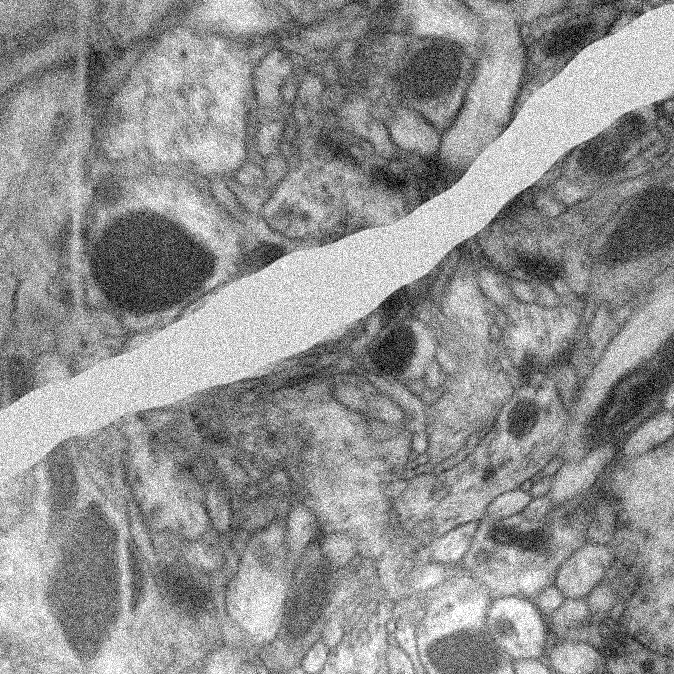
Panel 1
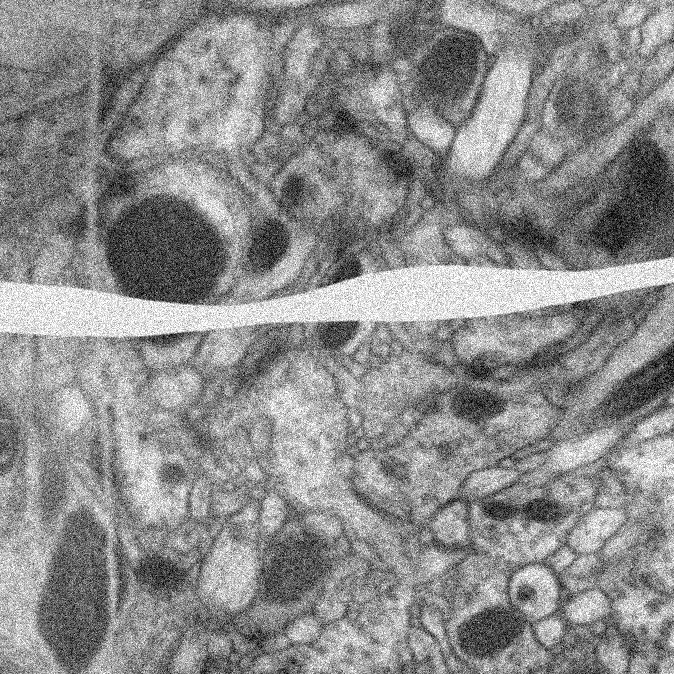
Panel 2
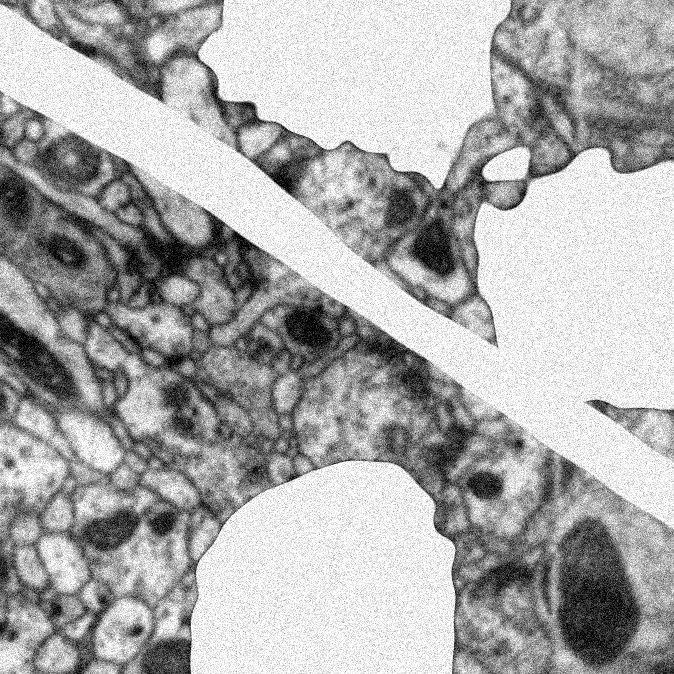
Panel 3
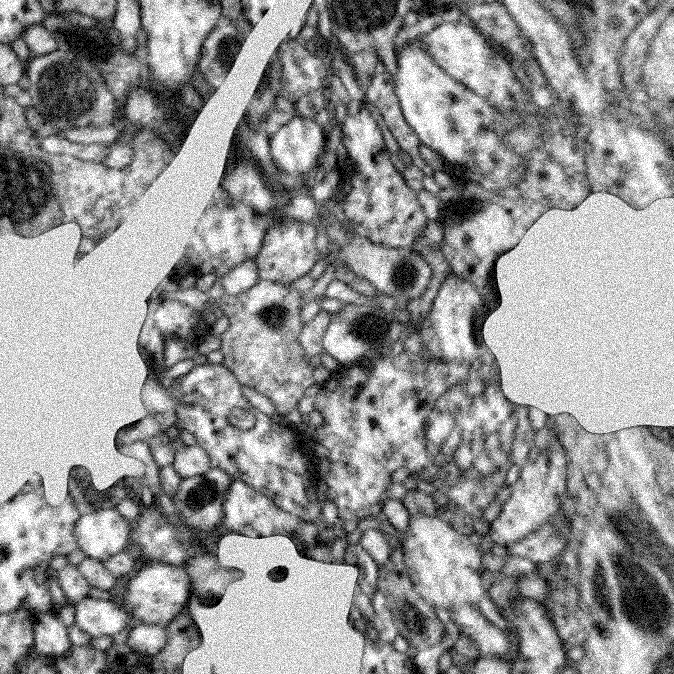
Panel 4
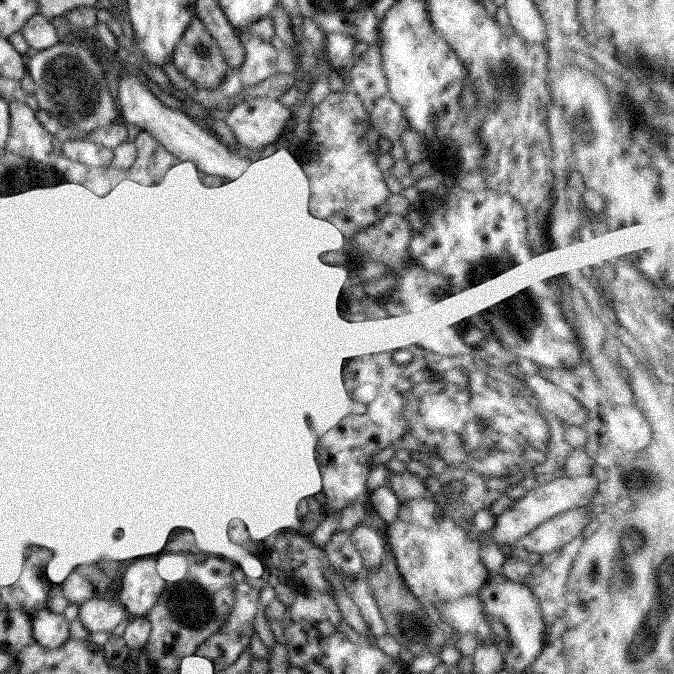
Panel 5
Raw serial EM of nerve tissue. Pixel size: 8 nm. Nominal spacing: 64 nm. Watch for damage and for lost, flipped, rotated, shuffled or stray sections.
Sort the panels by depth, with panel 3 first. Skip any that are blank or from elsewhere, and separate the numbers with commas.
3, 2, 1, 4, 5

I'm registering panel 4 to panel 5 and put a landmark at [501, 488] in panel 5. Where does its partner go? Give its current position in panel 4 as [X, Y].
[489, 493]

